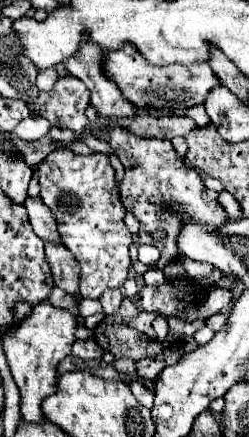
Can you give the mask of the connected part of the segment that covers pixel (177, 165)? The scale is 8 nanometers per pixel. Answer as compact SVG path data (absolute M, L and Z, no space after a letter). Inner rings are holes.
M114 130L110 136L110 146L116 150L116 156L124 164L124 178L120 182L120 194L122 204L128 212L132 212L140 222L140 240L138 244L154 244L160 250L160 260L156 262L156 268L162 270L170 260L180 256L178 246L174 246L174 238L178 236L178 218L174 214L162 214L158 210L158 202L174 202L176 206L182 206L186 214L194 214L198 222L210 222L210 226L222 226L226 222L224 208L216 202L216 192L208 190L202 184L202 178L196 170L188 168L184 160L180 160L172 148L170 142L162 140L150 140L150 142L138 142L136 138L130 138L130 134L122 134L122 130ZM162 228L166 232L166 238L154 240L150 238L150 232Z

